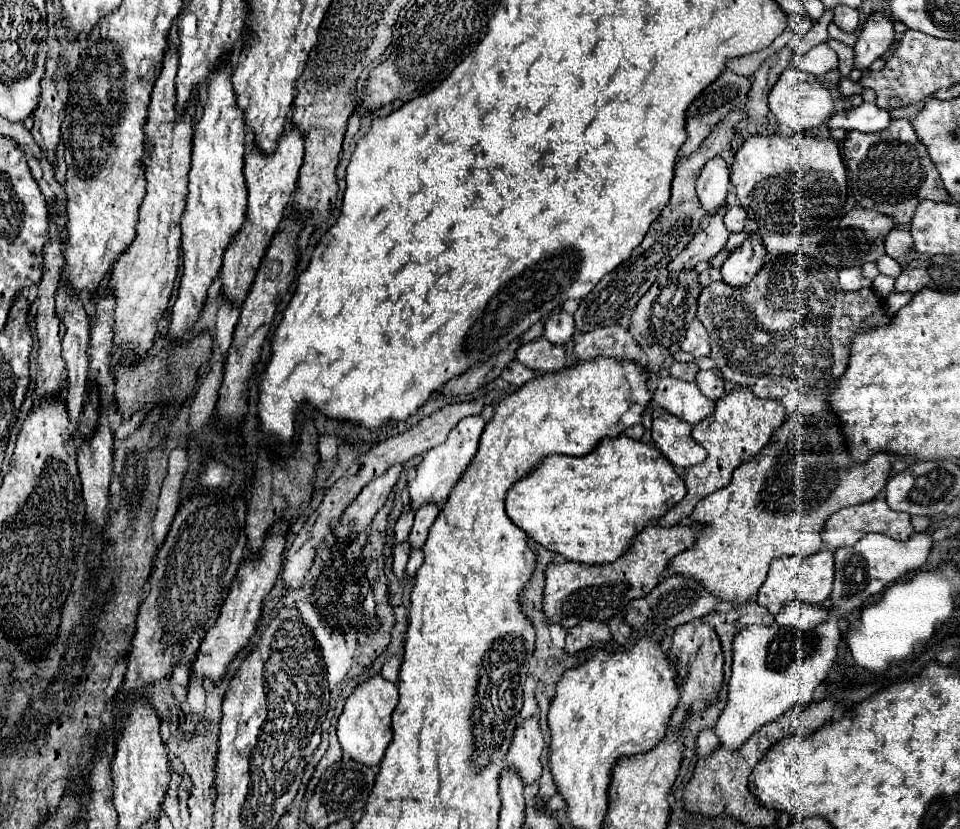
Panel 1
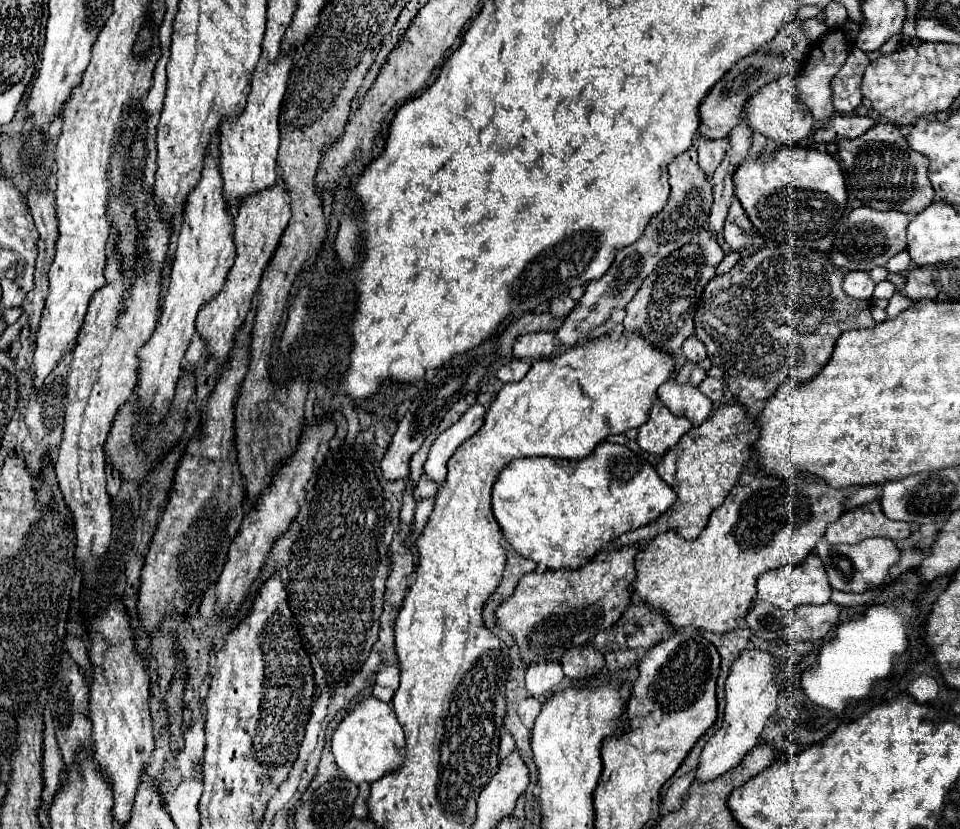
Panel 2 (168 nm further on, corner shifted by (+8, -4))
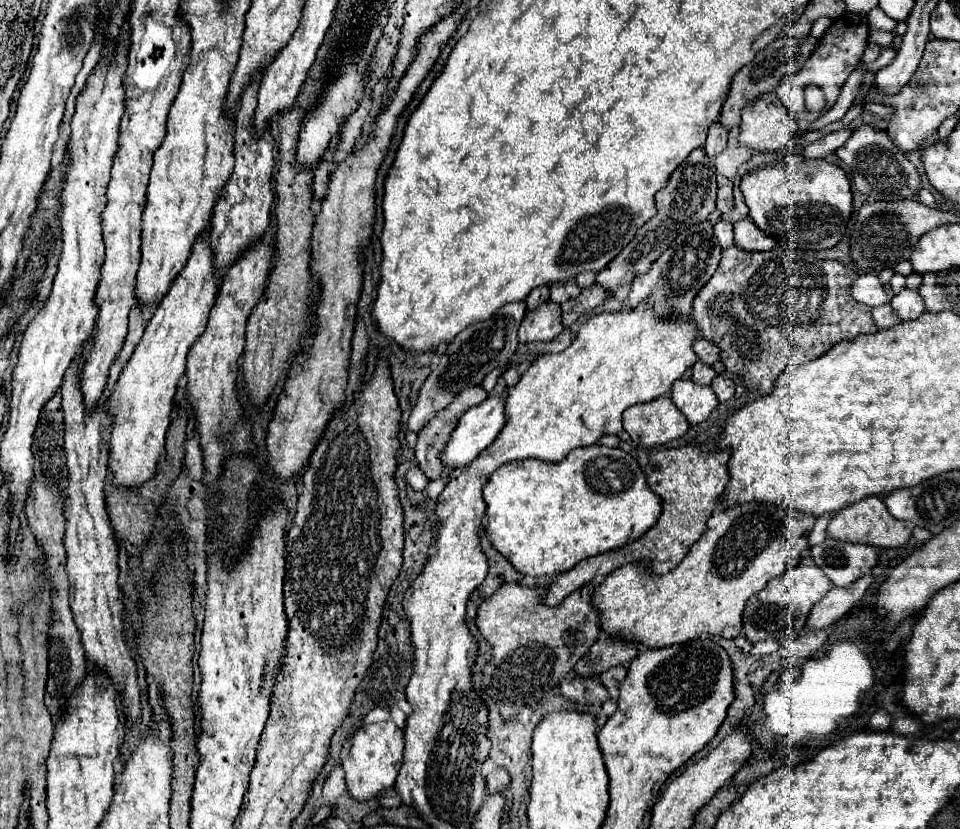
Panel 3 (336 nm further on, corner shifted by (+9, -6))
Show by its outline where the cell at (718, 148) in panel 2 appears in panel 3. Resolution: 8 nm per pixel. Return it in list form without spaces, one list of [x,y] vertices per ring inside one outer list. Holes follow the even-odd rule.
[[[713,123],[707,131],[707,141],[705,141],[705,153],[709,157],[715,157],[727,147],[727,131],[721,123]]]

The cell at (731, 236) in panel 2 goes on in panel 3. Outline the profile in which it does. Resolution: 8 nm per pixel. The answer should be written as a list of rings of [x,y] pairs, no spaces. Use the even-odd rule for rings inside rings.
[[[751,219],[735,223],[735,243],[745,251],[771,251],[775,247],[775,241],[761,233],[761,229]]]

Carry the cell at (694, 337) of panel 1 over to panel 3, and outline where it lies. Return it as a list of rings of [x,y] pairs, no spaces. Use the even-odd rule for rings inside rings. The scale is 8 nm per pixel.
[[[697,339],[693,343],[693,349],[699,355],[699,359],[705,361],[707,365],[715,365],[719,361],[719,347],[707,339]]]

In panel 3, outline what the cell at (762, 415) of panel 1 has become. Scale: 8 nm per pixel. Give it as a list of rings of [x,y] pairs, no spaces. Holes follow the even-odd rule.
[[[695,445],[663,449],[663,451],[651,453],[649,463],[643,467],[643,473],[647,477],[649,489],[663,501],[663,511],[661,511],[657,523],[641,539],[637,539],[617,551],[589,557],[589,559],[577,563],[573,569],[547,581],[545,585],[549,591],[545,591],[545,597],[541,601],[549,607],[559,605],[573,591],[601,581],[603,577],[607,577],[609,573],[613,573],[615,569],[619,569],[627,563],[645,561],[653,575],[669,573],[687,555],[691,545],[703,535],[703,531],[707,527],[707,519],[713,515],[715,505],[721,499],[725,485],[729,481],[729,473],[727,473],[729,457],[731,457],[729,451],[701,453],[701,449]]]

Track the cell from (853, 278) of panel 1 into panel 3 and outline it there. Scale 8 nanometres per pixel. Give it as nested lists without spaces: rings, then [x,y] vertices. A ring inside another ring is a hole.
[[[861,275],[853,287],[851,287],[851,295],[863,303],[863,305],[869,305],[869,307],[879,307],[879,305],[885,305],[893,299],[893,291],[883,287],[883,283],[879,281],[877,275]]]

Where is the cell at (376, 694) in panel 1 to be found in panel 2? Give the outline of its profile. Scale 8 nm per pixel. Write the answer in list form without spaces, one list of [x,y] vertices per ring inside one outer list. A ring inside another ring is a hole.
[[[374,695],[360,701],[338,723],[332,735],[332,753],[336,757],[336,765],[356,785],[372,783],[392,769],[398,769],[404,759],[404,733],[400,723],[396,721],[392,705],[376,699]]]

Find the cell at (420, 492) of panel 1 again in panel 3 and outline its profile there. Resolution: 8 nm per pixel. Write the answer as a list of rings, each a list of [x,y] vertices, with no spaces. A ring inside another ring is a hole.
[[[487,397],[481,405],[471,407],[469,411],[465,411],[465,415],[459,419],[457,429],[453,431],[453,435],[447,443],[447,449],[441,455],[441,459],[447,463],[447,469],[465,467],[467,463],[471,463],[483,449],[487,449],[495,441],[495,437],[503,429],[505,421],[507,421],[505,399],[501,399],[501,397]]]

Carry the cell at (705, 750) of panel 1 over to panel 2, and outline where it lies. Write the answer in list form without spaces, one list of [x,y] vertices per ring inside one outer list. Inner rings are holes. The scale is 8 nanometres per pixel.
[[[696,769],[688,771],[688,773],[682,775],[678,781],[672,783],[672,787],[670,787],[668,793],[666,793],[666,801],[664,801],[664,809],[666,809],[666,811],[674,811],[674,809],[680,807],[680,801],[682,801],[682,797],[686,797],[688,787],[692,785],[694,779],[696,779]]]

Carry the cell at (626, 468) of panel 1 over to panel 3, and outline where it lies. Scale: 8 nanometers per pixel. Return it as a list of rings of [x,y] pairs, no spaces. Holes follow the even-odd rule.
[[[601,445],[573,449],[559,463],[525,459],[503,465],[489,477],[483,489],[483,501],[487,503],[485,531],[491,545],[519,573],[535,577],[553,577],[587,557],[615,551],[639,539],[661,515],[661,499],[649,491],[637,461],[619,447],[609,449]]]

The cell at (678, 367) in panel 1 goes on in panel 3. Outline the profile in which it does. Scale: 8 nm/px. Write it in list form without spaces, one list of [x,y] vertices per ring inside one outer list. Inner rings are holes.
[[[697,361],[697,363],[691,367],[691,379],[693,379],[695,383],[699,383],[699,385],[711,385],[711,381],[713,381],[715,375],[717,375],[717,373],[713,371],[713,367],[707,365],[707,363],[703,363],[703,361]]]

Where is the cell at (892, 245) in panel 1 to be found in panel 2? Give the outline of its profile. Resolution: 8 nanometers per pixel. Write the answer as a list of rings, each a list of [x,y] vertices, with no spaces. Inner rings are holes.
[[[900,251],[898,255],[894,255],[888,263],[886,263],[886,269],[892,271],[892,273],[904,273],[908,267],[910,267],[912,259],[908,255],[908,251]]]

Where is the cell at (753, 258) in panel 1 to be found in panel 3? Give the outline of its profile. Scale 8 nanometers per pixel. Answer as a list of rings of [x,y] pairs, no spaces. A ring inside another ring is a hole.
[[[721,185],[717,191],[717,209],[721,209],[721,213],[727,213],[729,209],[733,209],[733,185]]]

